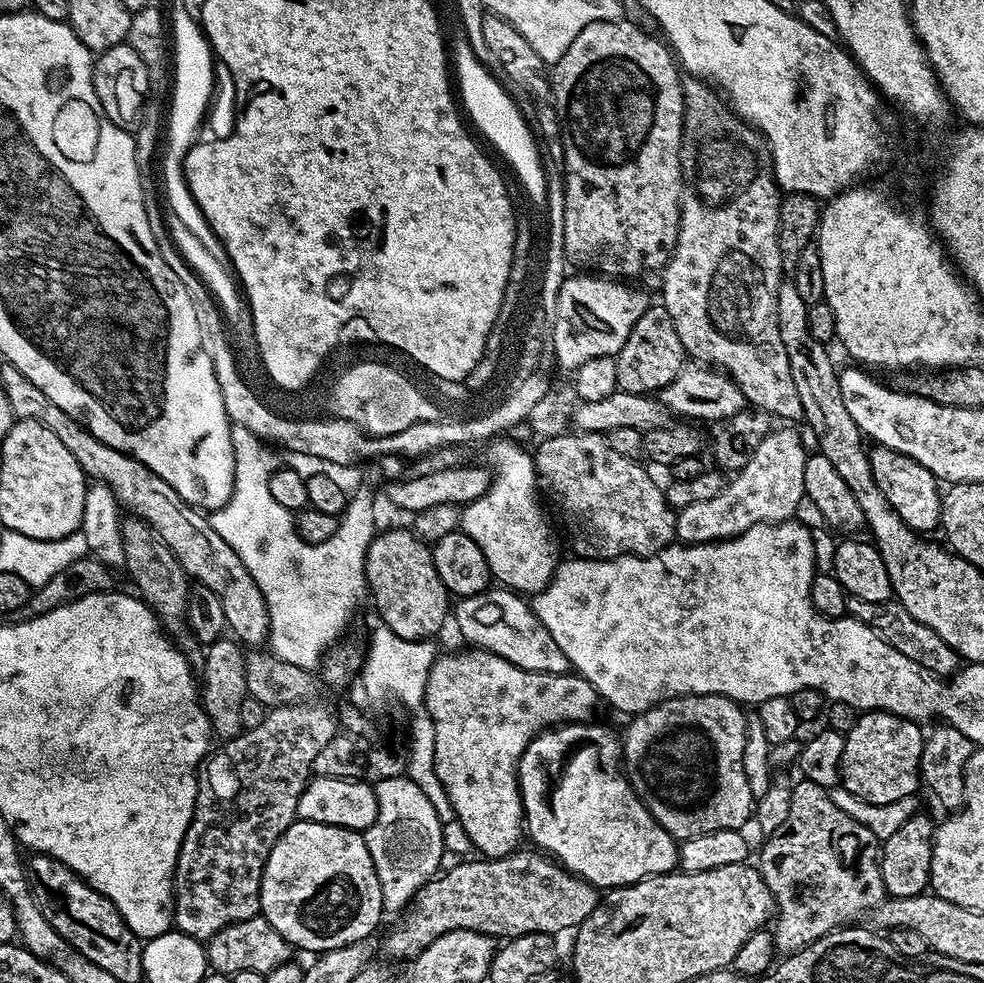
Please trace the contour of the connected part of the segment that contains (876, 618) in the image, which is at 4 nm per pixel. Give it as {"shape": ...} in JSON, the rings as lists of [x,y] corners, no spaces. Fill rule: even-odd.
{"shape":[[[849,595],[847,615],[870,626],[870,630],[874,630],[885,642],[894,646],[898,654],[906,654],[906,658],[918,662],[918,666],[922,666],[927,672],[933,672],[941,678],[951,678],[961,667],[962,660],[958,653],[949,644],[942,642],[942,638],[938,638],[938,634],[934,634],[930,626],[922,626],[922,622],[918,622],[918,618],[914,618],[910,610],[903,608],[895,599],[866,602],[866,598]]]}

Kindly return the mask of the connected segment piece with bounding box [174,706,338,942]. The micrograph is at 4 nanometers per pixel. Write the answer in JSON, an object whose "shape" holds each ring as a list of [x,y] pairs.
{"shape":[[[312,706],[273,708],[266,722],[241,731],[240,735],[211,753],[202,772],[200,795],[196,797],[192,825],[182,838],[176,859],[175,931],[185,932],[190,938],[207,942],[226,926],[261,915],[260,887],[270,850],[274,850],[276,839],[296,823],[298,798],[302,798],[302,790],[306,790],[308,781],[313,779],[318,754],[322,746],[330,742],[330,738],[338,735],[338,716],[335,711],[308,707]]]}

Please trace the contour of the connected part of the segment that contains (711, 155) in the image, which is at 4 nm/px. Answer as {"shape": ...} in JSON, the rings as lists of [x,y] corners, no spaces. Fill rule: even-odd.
{"shape":[[[695,78],[689,79],[684,84],[684,139],[680,145],[680,166],[687,188],[680,202],[680,229],[676,235],[676,244],[672,247],[672,255],[669,256],[667,264],[662,269],[662,277],[664,276],[664,281],[660,284],[661,290],[664,291],[662,306],[668,311],[674,322],[674,330],[678,330],[678,338],[682,338],[685,353],[693,361],[707,365],[713,364],[719,371],[726,372],[742,390],[745,401],[753,409],[760,409],[776,418],[786,415],[787,412],[799,413],[798,390],[794,386],[794,378],[790,374],[790,366],[786,358],[786,346],[782,342],[778,330],[778,290],[782,283],[782,277],[780,277],[782,261],[776,231],[778,230],[778,210],[782,199],[782,189],[776,183],[776,176],[772,172],[772,157],[763,135],[728,111],[721,97],[705,81]]]}

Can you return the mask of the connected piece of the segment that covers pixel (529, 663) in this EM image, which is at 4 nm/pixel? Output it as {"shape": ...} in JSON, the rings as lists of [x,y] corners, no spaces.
{"shape":[[[492,586],[483,592],[457,599],[454,604],[454,624],[465,645],[506,658],[514,666],[531,672],[563,676],[570,665],[566,654],[550,638],[546,626],[534,614],[531,605],[519,592],[503,586]]]}

